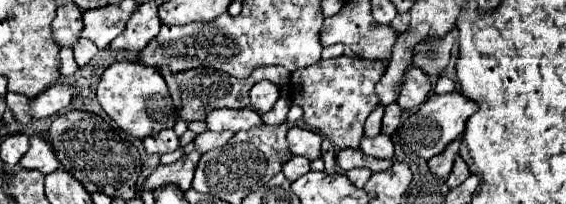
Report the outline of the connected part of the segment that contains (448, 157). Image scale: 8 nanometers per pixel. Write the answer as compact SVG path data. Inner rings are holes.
M458 137L456 141L452 141L452 143L446 147L444 153L440 153L438 157L432 157L432 159L428 161L428 169L430 169L440 181L446 181L446 179L448 179L448 173L450 173L450 169L452 169L452 165L454 165L456 155L458 155L458 145L460 145L460 137Z

